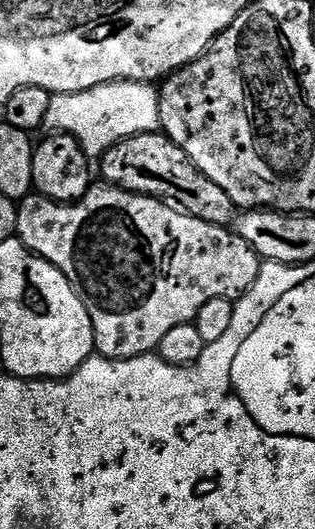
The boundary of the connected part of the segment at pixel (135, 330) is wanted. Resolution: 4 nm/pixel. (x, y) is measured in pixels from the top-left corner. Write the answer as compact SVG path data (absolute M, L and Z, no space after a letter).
M107 183L92 184L86 191L86 195L82 195L77 201L51 201L49 197L43 197L40 193L33 192L18 202L16 210L18 211L16 237L31 253L46 259L54 267L58 267L58 271L62 271L62 275L66 275L66 279L74 287L78 299L82 299L86 311L90 315L90 323L94 327L94 335L96 336L96 353L101 357L109 357L115 361L140 357L143 353L156 353L160 348L162 338L173 327L193 324L198 311L202 311L203 305L210 303L210 299L239 299L243 297L244 292L258 279L260 274L262 259L254 251L254 247L250 243L246 243L246 239L242 239L239 233L231 228L206 223L202 219L190 216L183 209L173 207L169 202L160 200L158 197L131 193Z

